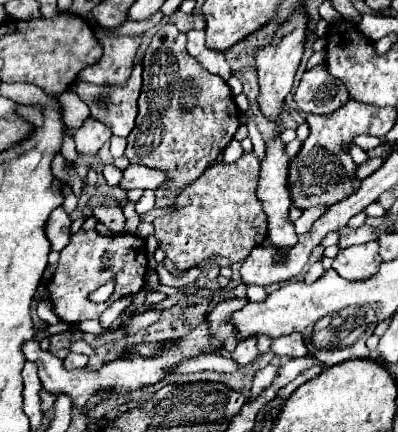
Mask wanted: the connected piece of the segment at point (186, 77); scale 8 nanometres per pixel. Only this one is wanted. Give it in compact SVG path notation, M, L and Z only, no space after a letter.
M173 24L163 26L153 36L143 58L143 88L139 96L139 114L135 120L135 128L127 136L125 148L125 156L129 158L129 162L163 170L169 178L163 188L169 192L179 192L193 184L217 160L217 156L233 140L233 134L239 128L239 110L233 102L227 82L203 70L199 62L189 56L185 44L187 36L179 32Z

